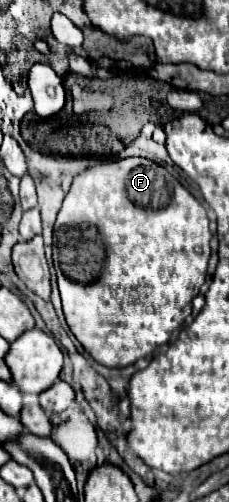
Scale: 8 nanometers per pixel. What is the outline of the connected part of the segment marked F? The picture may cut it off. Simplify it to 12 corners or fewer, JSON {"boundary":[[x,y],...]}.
{"boundary":[[142,157],[74,177],[64,317],[104,367],[166,345],[208,215]]}

